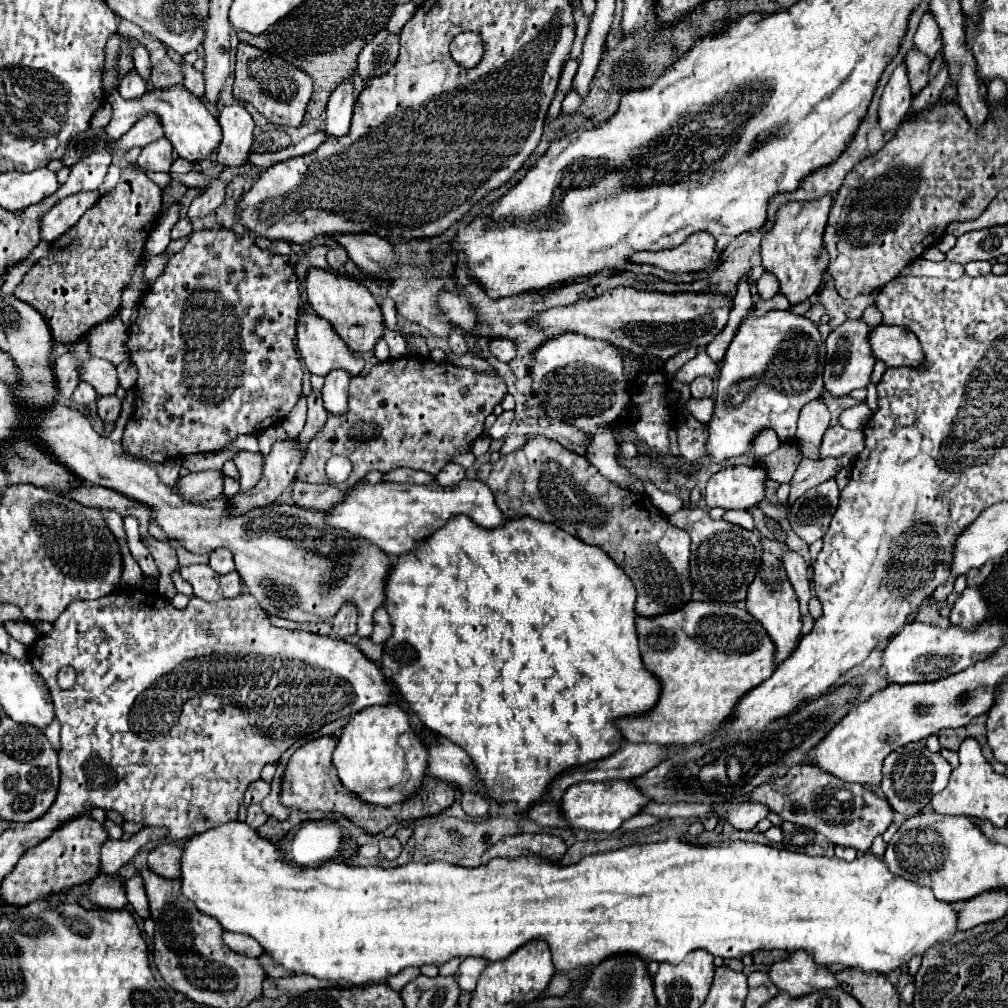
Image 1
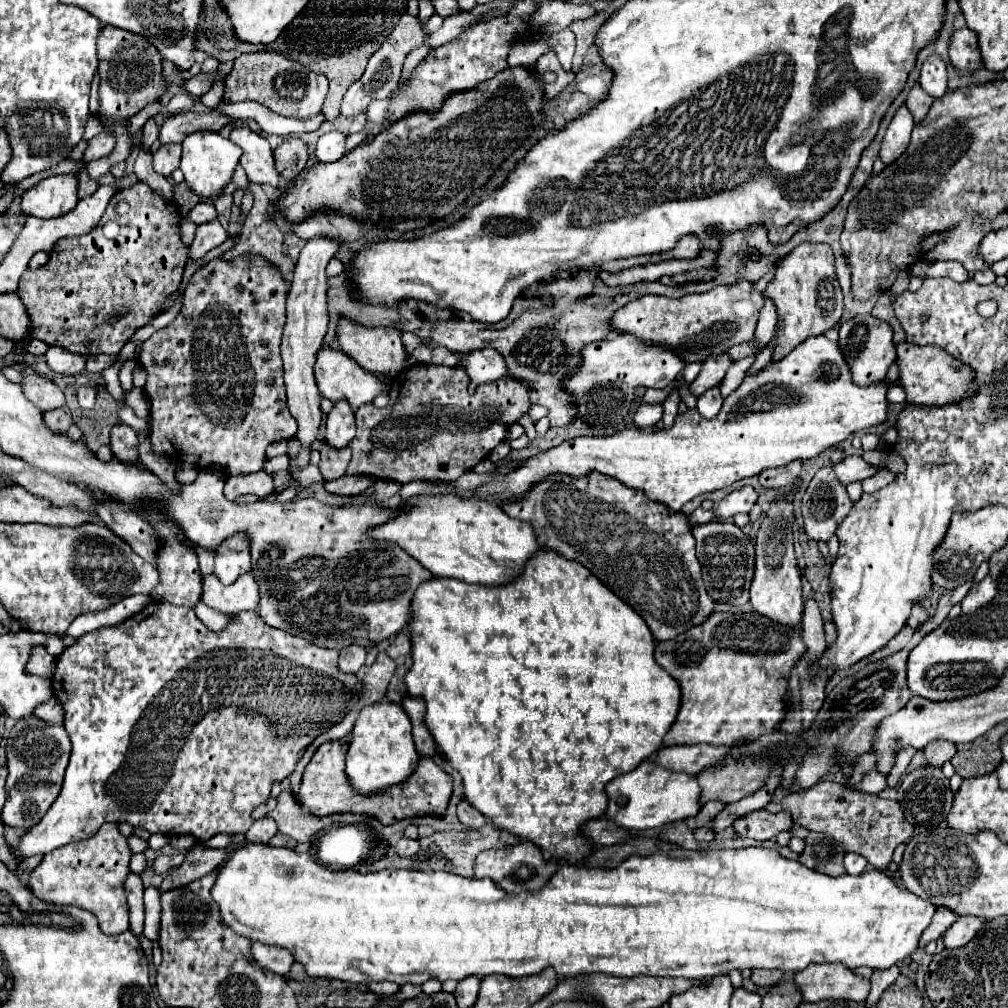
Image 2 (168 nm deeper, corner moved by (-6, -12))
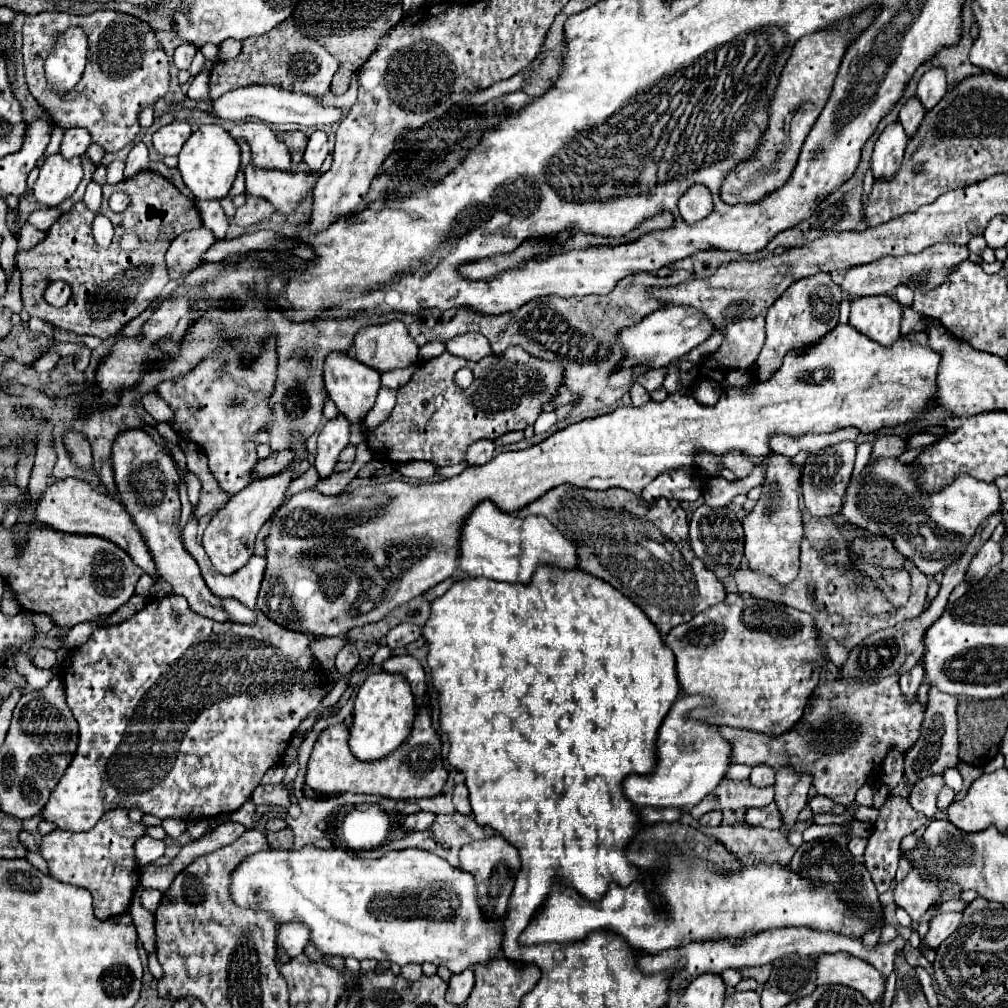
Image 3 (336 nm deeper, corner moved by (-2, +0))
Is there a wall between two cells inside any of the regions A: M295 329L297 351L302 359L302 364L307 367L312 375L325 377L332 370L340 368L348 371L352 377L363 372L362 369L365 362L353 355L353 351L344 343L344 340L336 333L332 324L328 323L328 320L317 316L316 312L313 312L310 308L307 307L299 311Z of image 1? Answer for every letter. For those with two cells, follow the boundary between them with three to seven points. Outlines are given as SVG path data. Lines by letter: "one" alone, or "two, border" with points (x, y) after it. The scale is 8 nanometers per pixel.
A: one

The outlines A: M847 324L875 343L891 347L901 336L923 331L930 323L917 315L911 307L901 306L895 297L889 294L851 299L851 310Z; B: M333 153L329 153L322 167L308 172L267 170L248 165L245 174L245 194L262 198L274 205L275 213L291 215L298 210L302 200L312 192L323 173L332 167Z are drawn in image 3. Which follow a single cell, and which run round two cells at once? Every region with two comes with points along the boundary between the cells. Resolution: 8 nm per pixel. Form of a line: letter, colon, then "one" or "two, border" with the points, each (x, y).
A: two, border (901, 306), (899, 332), (902, 335)
B: one

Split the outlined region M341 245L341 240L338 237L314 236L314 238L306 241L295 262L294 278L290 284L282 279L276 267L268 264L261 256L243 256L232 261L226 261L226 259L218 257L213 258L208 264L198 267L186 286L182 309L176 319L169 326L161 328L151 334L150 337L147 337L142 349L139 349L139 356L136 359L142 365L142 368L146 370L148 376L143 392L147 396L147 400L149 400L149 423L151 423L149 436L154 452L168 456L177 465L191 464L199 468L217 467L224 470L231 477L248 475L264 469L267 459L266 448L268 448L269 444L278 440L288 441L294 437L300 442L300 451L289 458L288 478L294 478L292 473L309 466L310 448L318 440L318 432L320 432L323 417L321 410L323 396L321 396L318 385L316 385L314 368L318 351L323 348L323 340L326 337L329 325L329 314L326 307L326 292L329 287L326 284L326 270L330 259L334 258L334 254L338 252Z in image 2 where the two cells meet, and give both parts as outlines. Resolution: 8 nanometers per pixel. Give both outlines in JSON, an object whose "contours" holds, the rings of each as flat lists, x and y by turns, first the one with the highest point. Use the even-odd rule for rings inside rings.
{"contours":[[[314,236,306,241,304,247,295,262,292,283,289,284,286,314,287,320,284,325,280,351,283,361,283,378,287,395,287,408,298,424,298,431,294,438,300,442,300,451,289,458,288,478,294,478,292,473,309,466,310,448,318,440,318,432,322,424,323,412,321,410,321,396,315,379,315,363,318,351,323,348,323,340,329,325,327,310,328,284,326,284,326,270,330,259,342,245,338,237,330,238]],[[243,256,232,261,226,261,226,259,218,257,213,258,208,264,198,267,186,286,182,309,176,319,169,326,161,328,151,334,150,337,147,337,142,349,139,349,139,356,136,359,146,370,148,376,143,392,149,400,149,423,151,423,149,436,154,452,168,456,177,465,191,464,199,468,217,467,224,470,231,477,248,475,264,469,267,459,266,448,269,444,278,440,288,441,295,436,298,431,298,424,290,414,289,408,287,408,283,361,280,351,284,325,287,320,286,302,289,288,289,284,282,279,279,270,268,264,261,256]]]}

